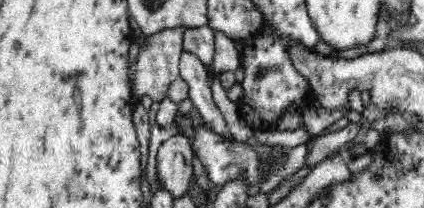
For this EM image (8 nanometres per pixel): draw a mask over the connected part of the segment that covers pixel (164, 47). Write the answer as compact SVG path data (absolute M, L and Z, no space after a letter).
M178 26L151 34L145 40L146 46L141 48L137 63L130 66L130 88L134 101L140 102L148 95L153 102L160 102L167 97L169 86L180 77L180 58L184 53L183 38L187 26Z

